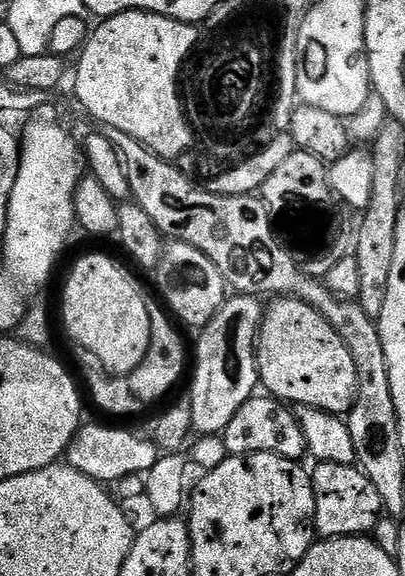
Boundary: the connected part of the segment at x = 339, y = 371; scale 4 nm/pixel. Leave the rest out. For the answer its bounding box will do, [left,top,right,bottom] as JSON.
[255,295,357,414]

